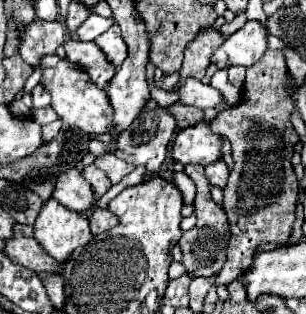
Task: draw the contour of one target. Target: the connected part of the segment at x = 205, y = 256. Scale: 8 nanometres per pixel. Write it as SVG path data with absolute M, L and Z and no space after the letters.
M187 164L185 166L185 174L197 184L197 198L195 198L195 214L201 216L201 222L195 224L195 228L183 232L179 246L183 252L183 266L187 268L187 272L193 272L195 276L215 276L225 262L225 250L227 250L227 242L229 242L229 222L227 222L227 214L223 212L221 206L217 206L211 200L209 194L209 180L205 178L205 168L203 166L195 166L195 164Z

